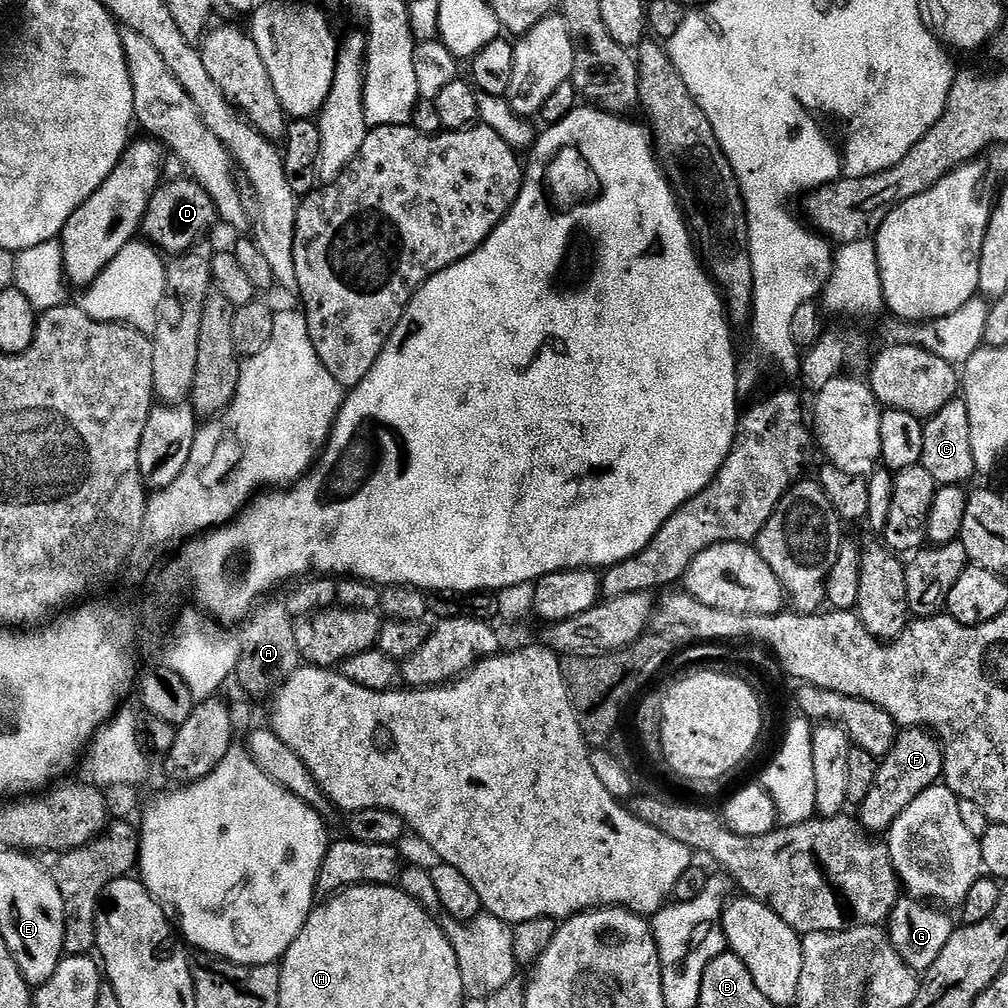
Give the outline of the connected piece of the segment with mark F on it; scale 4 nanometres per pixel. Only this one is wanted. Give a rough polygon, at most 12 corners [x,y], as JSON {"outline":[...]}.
{"outline":[[926,728],[897,731],[859,804],[861,828],[884,834],[941,783],[944,748]]}

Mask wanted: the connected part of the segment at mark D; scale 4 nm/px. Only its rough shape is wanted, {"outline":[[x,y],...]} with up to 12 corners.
{"outline":[[191,178],[161,183],[142,236],[169,257],[218,224],[215,203]]}

